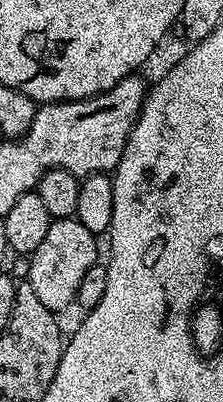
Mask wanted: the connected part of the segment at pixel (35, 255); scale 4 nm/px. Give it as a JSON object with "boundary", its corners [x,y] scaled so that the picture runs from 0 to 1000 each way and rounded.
{"boundary":[[[341,540],[233,550],[220,577],[202,577],[202,597],[184,597],[175,614],[130,634],[139,664],[112,682],[117,699],[135,701],[202,766],[278,776],[300,759],[336,751],[336,729],[345,716],[363,716],[381,677],[448,649],[444,612],[426,602],[439,602],[435,585],[399,577],[399,567],[381,567],[381,557],[363,557]]]}

